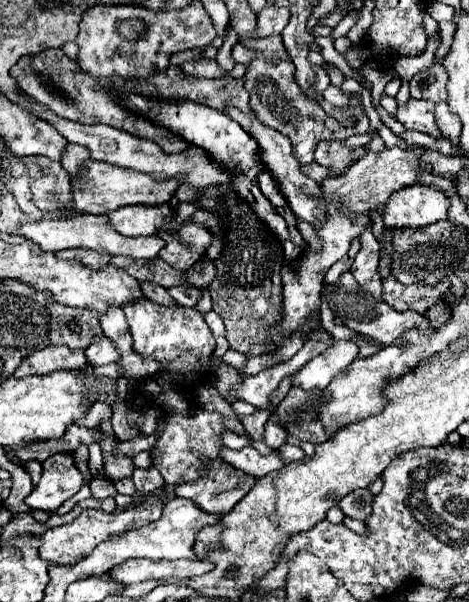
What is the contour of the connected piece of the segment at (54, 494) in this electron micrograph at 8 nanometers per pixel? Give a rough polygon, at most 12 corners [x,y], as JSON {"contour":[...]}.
{"contour":[[72,455],[42,463],[42,479],[24,499],[56,511],[84,477]]}

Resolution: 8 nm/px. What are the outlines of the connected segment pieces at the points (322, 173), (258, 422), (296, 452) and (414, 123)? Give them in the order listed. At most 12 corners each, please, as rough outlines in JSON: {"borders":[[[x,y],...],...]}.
{"borders":[[[318,163],[304,165],[304,173],[310,175],[310,179],[322,183],[332,173],[328,169],[324,169]],[[258,409],[239,415],[246,432],[255,441],[263,439],[270,412]],[[282,445],[278,449],[286,463],[304,457],[296,445]],[[410,99],[396,117],[408,129],[442,139],[432,101]]]}

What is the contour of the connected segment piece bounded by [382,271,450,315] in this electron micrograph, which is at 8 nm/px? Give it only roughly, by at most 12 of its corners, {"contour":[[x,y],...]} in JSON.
{"contour":[[388,271],[382,297],[396,311],[426,315],[440,303],[448,279],[402,285]]}

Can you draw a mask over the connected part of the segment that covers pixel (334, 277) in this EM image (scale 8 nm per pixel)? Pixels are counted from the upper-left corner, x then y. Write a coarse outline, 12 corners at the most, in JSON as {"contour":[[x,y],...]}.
{"contour":[[352,239],[348,253],[334,263],[325,274],[325,283],[335,285],[350,270],[360,249]]}

